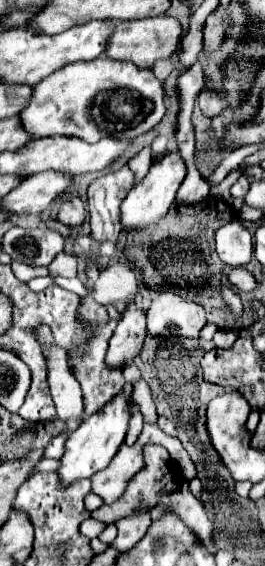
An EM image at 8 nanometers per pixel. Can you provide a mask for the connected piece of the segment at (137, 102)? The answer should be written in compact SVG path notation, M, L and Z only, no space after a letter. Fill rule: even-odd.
M100 55L100 59L94 59L92 63L70 63L68 67L62 67L60 71L48 75L48 79L36 83L36 87L32 87L32 97L28 101L28 107L24 107L18 117L22 127L34 137L66 135L66 137L86 139L88 143L96 143L104 137L134 139L150 131L154 125L158 125L164 113L166 113L164 89L150 69L138 69L134 63L114 61Z

